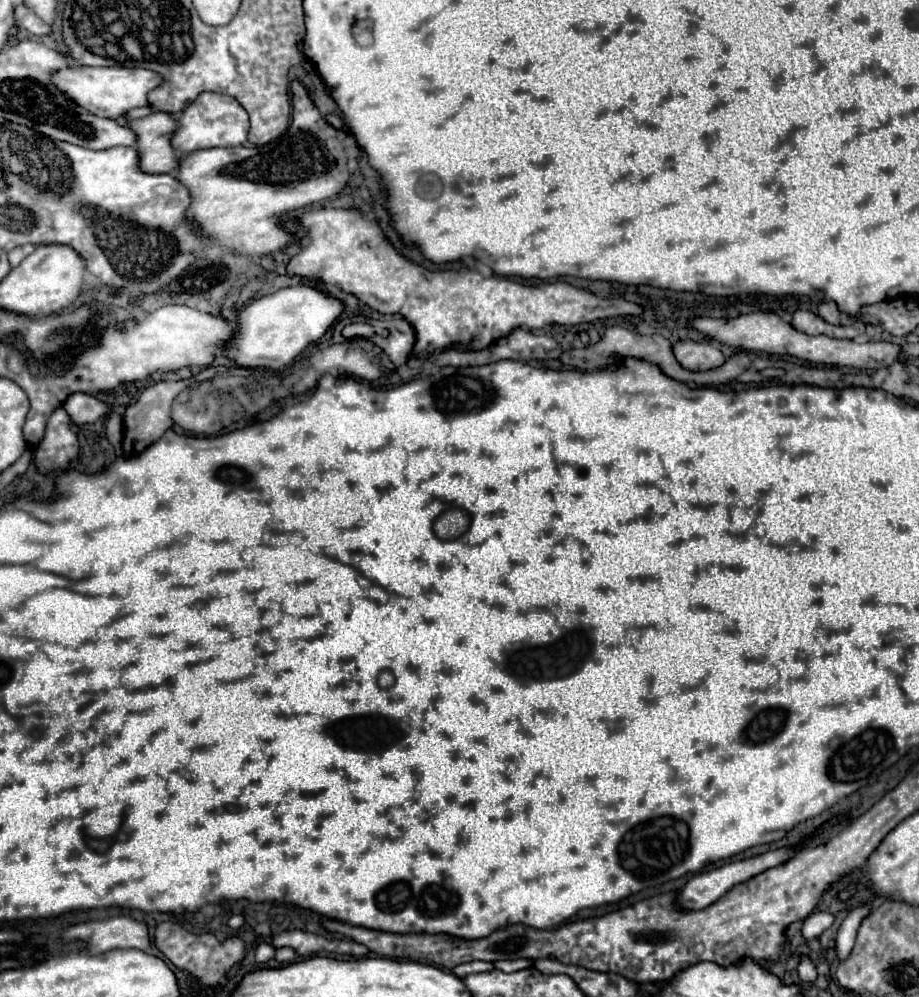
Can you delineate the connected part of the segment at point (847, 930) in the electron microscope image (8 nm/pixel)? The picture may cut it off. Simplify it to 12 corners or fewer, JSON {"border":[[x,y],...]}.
{"border":[[869,904],[851,910],[835,940],[839,960],[855,944],[861,920],[869,916]]}

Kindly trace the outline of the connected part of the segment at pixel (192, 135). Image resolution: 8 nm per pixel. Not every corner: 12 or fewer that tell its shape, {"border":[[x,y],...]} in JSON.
{"border":[[201,92],[179,116],[181,154],[247,142],[233,96]]}

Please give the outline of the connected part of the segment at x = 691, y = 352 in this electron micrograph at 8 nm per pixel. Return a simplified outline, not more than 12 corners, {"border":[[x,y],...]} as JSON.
{"border":[[681,340],[673,354],[689,370],[723,364],[723,352],[705,342]]}

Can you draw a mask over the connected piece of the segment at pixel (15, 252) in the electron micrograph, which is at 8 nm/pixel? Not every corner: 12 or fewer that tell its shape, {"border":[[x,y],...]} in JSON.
{"border":[[33,244],[17,246],[9,252],[11,266],[21,264],[35,250]]}

